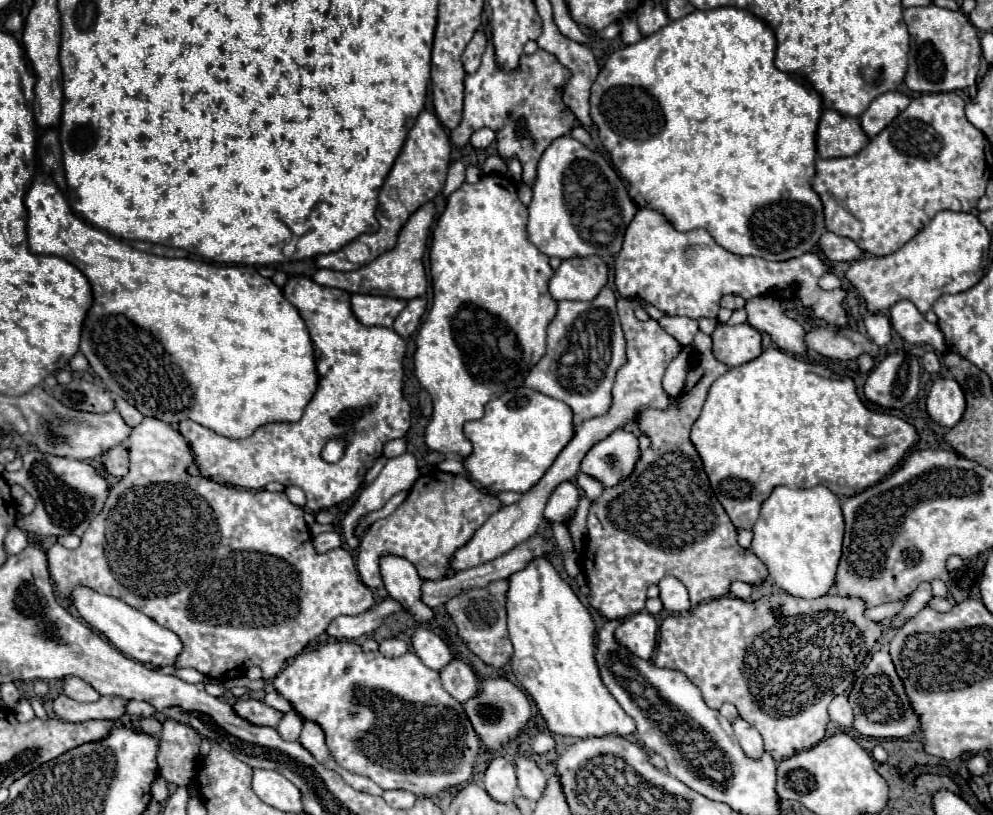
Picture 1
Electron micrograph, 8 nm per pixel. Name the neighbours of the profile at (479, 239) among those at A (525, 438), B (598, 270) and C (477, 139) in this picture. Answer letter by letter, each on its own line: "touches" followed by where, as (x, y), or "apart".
A: touches (480, 418)
B: touches (548, 290)
C: apart

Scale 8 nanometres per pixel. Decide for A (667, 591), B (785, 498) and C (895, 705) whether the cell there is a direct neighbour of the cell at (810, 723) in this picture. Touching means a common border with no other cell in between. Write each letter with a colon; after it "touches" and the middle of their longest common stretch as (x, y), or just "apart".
A: touches (681, 611)
B: touches (806, 598)
C: touches (856, 678)

